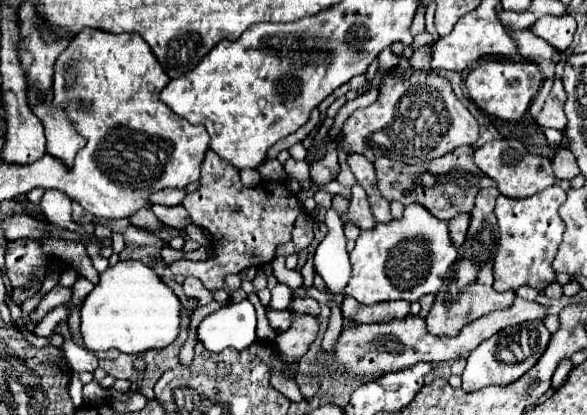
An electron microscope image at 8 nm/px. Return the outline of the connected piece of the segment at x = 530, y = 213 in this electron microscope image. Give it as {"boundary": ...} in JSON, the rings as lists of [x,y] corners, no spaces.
{"boundary":[[[552,185],[550,189],[544,189],[542,193],[526,199],[510,199],[504,195],[496,199],[494,215],[498,217],[500,225],[498,249],[492,263],[496,291],[516,291],[522,285],[544,291],[550,283],[556,281],[552,261],[564,233],[564,221],[558,215],[558,209],[564,201],[566,191],[558,185]]]}

